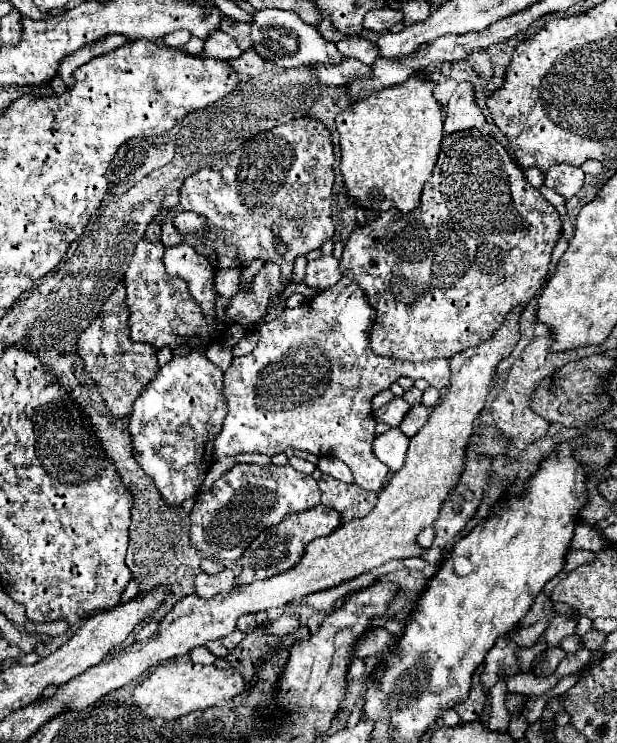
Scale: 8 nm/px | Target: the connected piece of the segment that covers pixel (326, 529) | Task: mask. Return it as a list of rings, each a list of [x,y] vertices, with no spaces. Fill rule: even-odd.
[[[317,505],[317,507],[313,507],[309,511],[301,511],[301,513],[289,513],[279,525],[273,525],[273,527],[261,531],[255,537],[255,541],[249,543],[249,549],[245,549],[245,553],[241,557],[243,571],[237,577],[235,587],[249,585],[257,579],[267,579],[267,577],[279,575],[283,571],[289,571],[291,567],[295,567],[299,563],[309,541],[329,535],[331,531],[335,531],[339,527],[339,523],[341,523],[339,513],[325,505]]]

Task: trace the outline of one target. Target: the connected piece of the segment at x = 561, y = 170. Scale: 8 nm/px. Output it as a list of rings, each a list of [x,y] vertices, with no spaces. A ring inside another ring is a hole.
[[[555,165],[545,173],[545,187],[553,187],[565,201],[569,201],[581,187],[583,187],[585,173],[581,167],[571,167],[571,165]]]

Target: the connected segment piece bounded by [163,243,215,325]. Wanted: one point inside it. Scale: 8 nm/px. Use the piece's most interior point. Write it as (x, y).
(181, 260)

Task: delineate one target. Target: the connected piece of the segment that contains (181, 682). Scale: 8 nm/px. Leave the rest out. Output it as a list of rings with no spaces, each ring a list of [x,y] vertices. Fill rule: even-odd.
[[[169,661],[157,665],[143,683],[135,687],[133,705],[139,707],[147,719],[177,719],[191,711],[231,701],[243,689],[243,677],[235,669],[217,669],[215,665],[197,665],[191,661]]]

